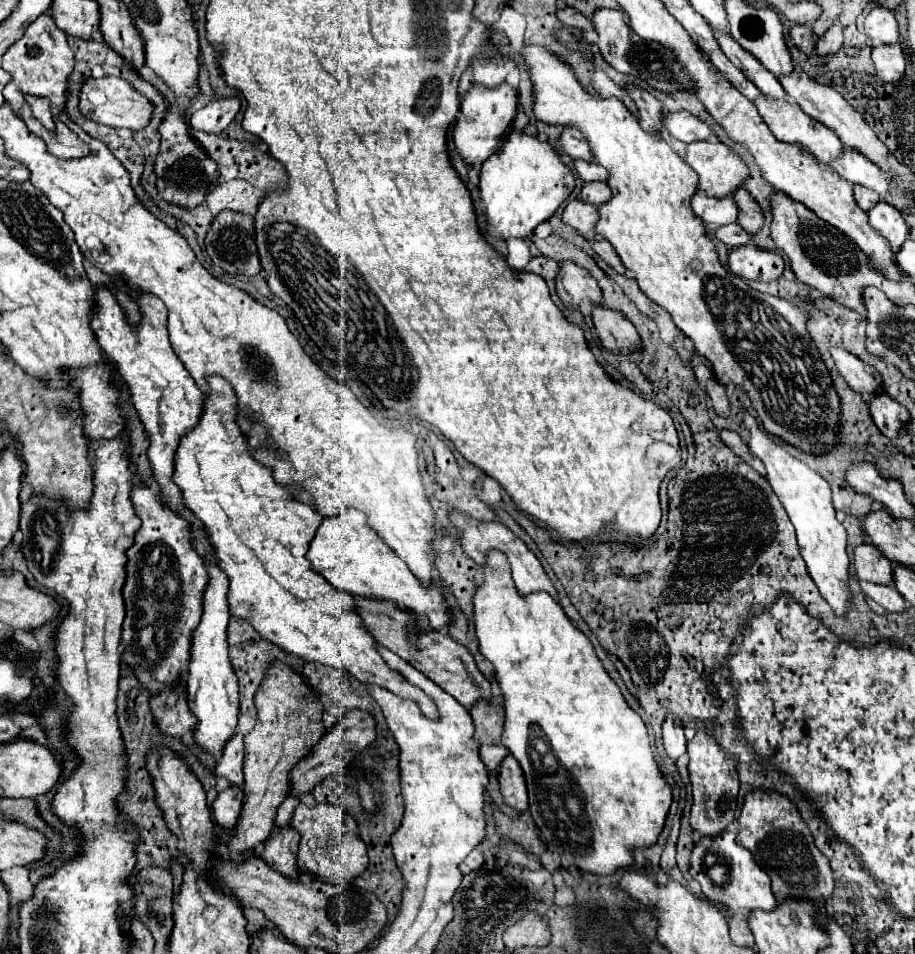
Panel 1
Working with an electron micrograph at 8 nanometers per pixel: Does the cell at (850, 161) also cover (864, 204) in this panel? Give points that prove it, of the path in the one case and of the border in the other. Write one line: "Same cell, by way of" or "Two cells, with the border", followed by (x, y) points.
Two cells, with the border (854, 185), (862, 186), (863, 188), (868, 188), (869, 190), (876, 192), (880, 196), (880, 200)

